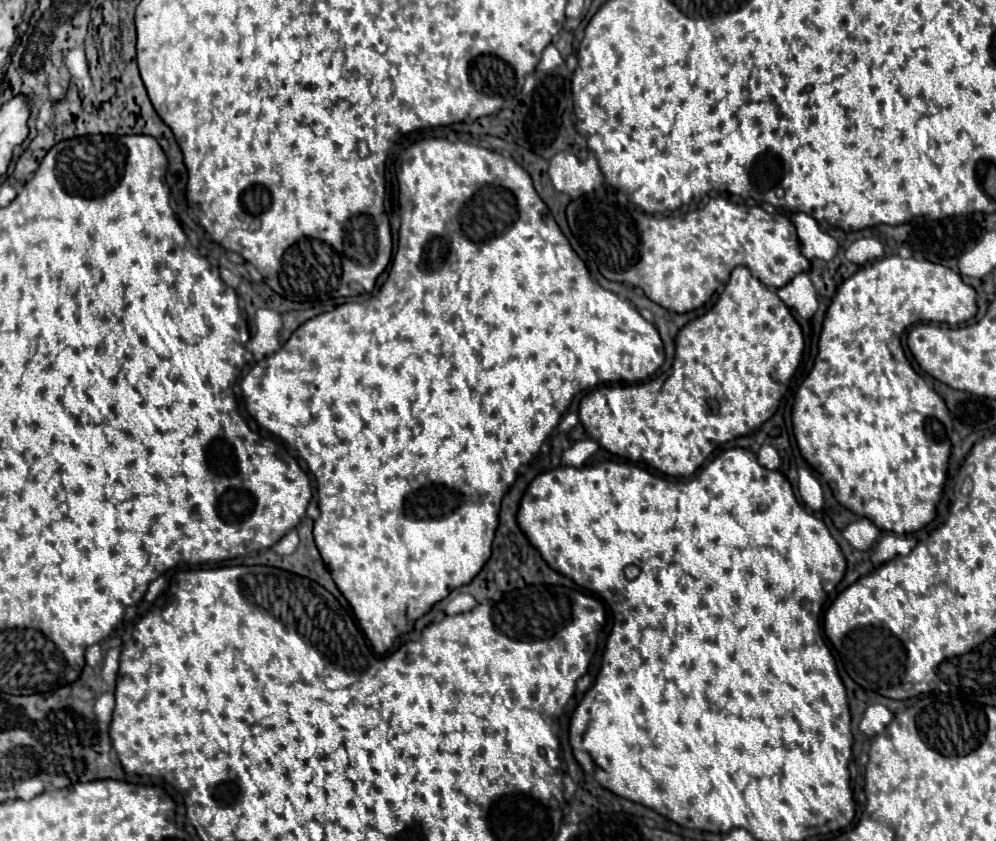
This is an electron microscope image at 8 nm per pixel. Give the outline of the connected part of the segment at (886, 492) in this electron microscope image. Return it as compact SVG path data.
M888 256L884 260L876 260L872 266L858 270L856 274L852 274L850 278L846 278L838 288L836 294L826 310L824 316L824 324L822 324L822 334L820 334L820 342L818 342L818 356L814 358L814 366L810 370L810 374L804 378L804 382L800 384L794 404L792 404L792 428L794 428L794 436L798 442L798 450L804 456L804 460L826 480L826 484L830 486L834 498L848 510L852 510L858 516L864 516L868 520L872 520L880 530L884 532L894 532L894 534L908 534L908 532L916 532L920 528L924 528L928 522L932 522L934 514L936 514L936 504L942 496L942 486L946 482L946 470L948 470L948 456L950 456L950 434L952 430L952 420L948 414L948 408L944 404L944 400L922 380L922 376L918 376L914 372L914 368L910 366L910 362L904 356L902 344L900 344L900 336L906 330L908 324L912 324L912 314L916 312L916 322L938 322L938 324L948 324L948 326L958 326L966 320L970 320L976 314L976 292L972 286L964 284L960 274L926 259L917 259L914 257L900 258L900 256Z

